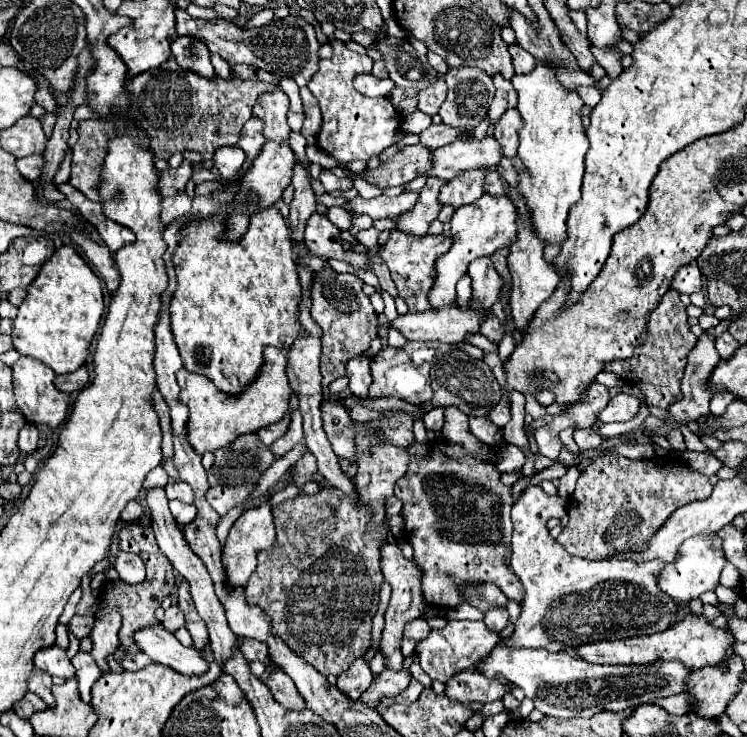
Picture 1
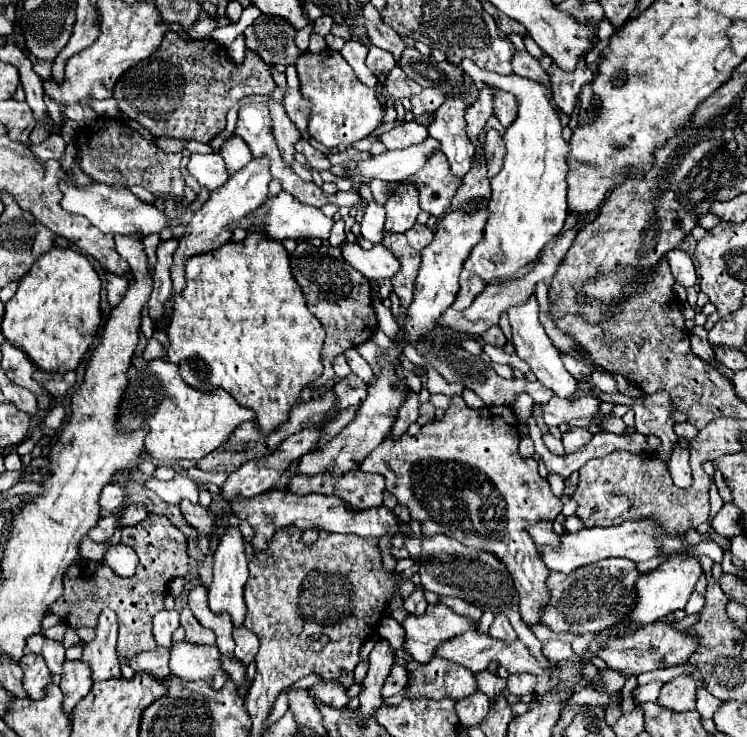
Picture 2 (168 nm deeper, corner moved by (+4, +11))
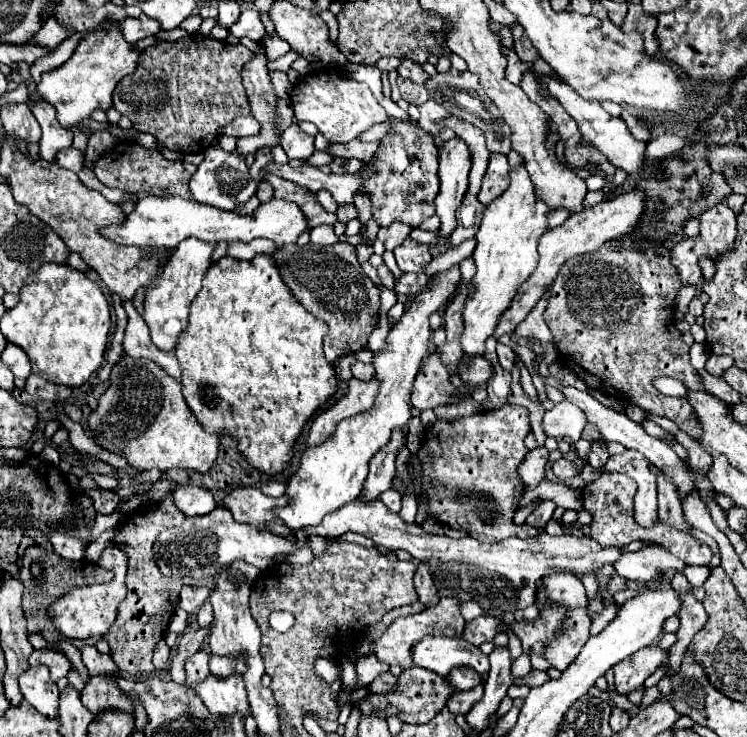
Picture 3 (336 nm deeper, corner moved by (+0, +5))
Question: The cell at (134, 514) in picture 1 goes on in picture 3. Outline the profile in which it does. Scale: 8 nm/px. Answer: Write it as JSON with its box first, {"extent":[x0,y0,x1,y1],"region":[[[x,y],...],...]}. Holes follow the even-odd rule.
{"extent":[89,490,121,514],"region":[[[89,490],[89,494],[91,494],[91,498],[93,498],[95,510],[101,512],[101,514],[111,514],[111,512],[115,512],[115,510],[119,508],[119,504],[121,504],[119,496],[117,496],[115,492],[111,492],[111,490]]]}

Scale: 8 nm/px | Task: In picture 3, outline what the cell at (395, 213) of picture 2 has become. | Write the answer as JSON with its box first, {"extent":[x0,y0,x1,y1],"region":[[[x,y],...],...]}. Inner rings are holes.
{"extent":[377,222,411,250],"region":[[[393,222],[387,228],[379,228],[377,238],[385,244],[385,250],[393,250],[393,248],[397,248],[409,236],[409,232],[411,232],[409,226],[401,224],[401,222]]]}

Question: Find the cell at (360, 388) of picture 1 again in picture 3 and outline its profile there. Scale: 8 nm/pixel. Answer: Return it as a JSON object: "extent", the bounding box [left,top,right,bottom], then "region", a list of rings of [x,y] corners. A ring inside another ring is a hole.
{"extent":[351,362,375,380],"region":[[[355,362],[355,366],[351,370],[353,370],[353,376],[359,380],[369,380],[375,374],[375,368],[371,364],[365,364],[365,362]]]}

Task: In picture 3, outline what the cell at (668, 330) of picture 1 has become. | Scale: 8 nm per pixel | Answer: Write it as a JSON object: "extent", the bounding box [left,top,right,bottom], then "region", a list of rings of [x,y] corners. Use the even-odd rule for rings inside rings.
{"extent":[545,238,701,436],"region":[[[615,238],[615,240],[609,240],[609,242],[605,242],[599,250],[587,252],[587,254],[581,254],[581,256],[575,256],[575,258],[569,258],[569,260],[561,266],[555,282],[551,284],[551,298],[549,298],[549,306],[547,306],[547,310],[545,310],[545,322],[547,322],[547,326],[549,326],[551,334],[553,334],[553,340],[555,340],[555,344],[557,344],[557,350],[559,350],[561,358],[563,358],[563,364],[565,364],[571,372],[575,372],[575,376],[581,378],[581,380],[587,384],[587,388],[607,392],[607,394],[615,396],[619,402],[623,402],[623,404],[631,404],[631,402],[633,402],[633,404],[639,404],[641,408],[645,408],[647,412],[653,412],[655,416],[665,416],[665,418],[669,418],[669,420],[675,420],[675,422],[679,424],[679,428],[681,428],[683,432],[687,432],[689,436],[697,436],[697,422],[693,422],[693,408],[689,406],[689,402],[685,402],[685,398],[669,398],[669,396],[663,396],[661,392],[657,392],[657,390],[651,386],[651,380],[653,380],[653,378],[657,378],[657,376],[671,376],[671,378],[679,378],[679,380],[685,384],[685,388],[689,388],[689,390],[701,390],[699,374],[697,374],[697,370],[689,364],[689,346],[681,340],[681,334],[679,334],[679,330],[677,330],[677,326],[675,326],[675,310],[673,310],[673,308],[675,308],[675,296],[677,296],[679,288],[683,286],[683,282],[681,282],[675,266],[671,264],[669,250],[667,250],[665,246],[647,246],[647,242],[641,240],[641,238],[639,238],[639,240],[635,242],[635,246],[631,246],[631,248],[621,248],[619,244],[621,244],[621,240],[617,240],[617,238]]]}

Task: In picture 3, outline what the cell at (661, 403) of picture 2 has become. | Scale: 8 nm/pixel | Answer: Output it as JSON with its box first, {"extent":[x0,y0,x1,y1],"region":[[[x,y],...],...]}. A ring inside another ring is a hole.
{"extent":[657,476,719,554],"region":[[[663,476],[657,480],[657,498],[659,498],[659,520],[661,522],[665,522],[667,526],[671,526],[675,530],[685,530],[687,534],[693,534],[695,538],[705,542],[715,554],[719,552],[717,542],[713,538],[709,538],[709,534],[705,534],[705,532],[701,532],[685,522],[681,502],[679,502],[677,492],[675,492],[675,484],[671,480],[665,480]]]}

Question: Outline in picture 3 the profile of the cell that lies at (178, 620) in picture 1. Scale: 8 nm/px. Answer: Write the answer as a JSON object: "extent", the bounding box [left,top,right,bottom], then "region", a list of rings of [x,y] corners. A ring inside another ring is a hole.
{"extent":[153,640,171,672],"region":[[[161,640],[161,642],[155,646],[155,652],[153,652],[153,666],[155,666],[155,672],[163,672],[163,670],[167,668],[169,656],[171,656],[171,648],[165,644],[165,640]]]}

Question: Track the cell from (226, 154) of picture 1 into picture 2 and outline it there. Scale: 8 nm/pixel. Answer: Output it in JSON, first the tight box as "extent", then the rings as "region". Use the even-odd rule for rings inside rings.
{"extent":[187,154,227,190],"region":[[[193,154],[189,164],[187,164],[187,170],[207,190],[217,190],[227,180],[225,162],[223,162],[223,158],[219,154],[207,154],[207,156]]]}

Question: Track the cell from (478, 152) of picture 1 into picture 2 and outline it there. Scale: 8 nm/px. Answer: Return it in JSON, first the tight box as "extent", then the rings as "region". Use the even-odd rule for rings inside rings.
{"extent":[357,136,441,182],"region":[[[429,136],[425,142],[409,146],[409,148],[387,150],[383,154],[375,154],[371,160],[357,164],[357,168],[365,178],[401,182],[413,176],[415,172],[419,172],[429,160],[429,156],[433,156],[439,150],[441,150],[441,142]]]}

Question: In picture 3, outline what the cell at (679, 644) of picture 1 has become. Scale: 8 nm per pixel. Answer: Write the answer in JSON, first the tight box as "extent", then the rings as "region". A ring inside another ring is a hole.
{"extent":[613,646,667,696],"region":[[[647,646],[645,650],[633,654],[633,658],[625,658],[625,662],[617,662],[617,666],[613,666],[617,694],[627,696],[633,690],[641,688],[643,682],[661,666],[665,656],[667,652],[661,650],[659,646],[651,646],[651,648]]]}

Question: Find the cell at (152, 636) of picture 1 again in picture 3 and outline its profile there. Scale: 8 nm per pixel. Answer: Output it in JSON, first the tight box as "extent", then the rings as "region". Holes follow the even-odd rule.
{"extent":[193,676,251,716],"region":[[[209,676],[209,682],[201,682],[201,686],[193,688],[209,712],[221,716],[249,716],[251,706],[247,700],[245,686],[241,686],[241,676],[225,678],[225,682],[217,682],[217,678]]]}

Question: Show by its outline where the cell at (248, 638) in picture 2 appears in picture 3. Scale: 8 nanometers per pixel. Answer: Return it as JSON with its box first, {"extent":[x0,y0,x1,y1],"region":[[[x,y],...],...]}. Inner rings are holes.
{"extent":[209,656,245,678],"region":[[[211,656],[209,658],[209,670],[215,678],[227,678],[233,674],[241,674],[241,670],[245,670],[245,666],[241,666],[241,662],[233,662],[233,658]]]}

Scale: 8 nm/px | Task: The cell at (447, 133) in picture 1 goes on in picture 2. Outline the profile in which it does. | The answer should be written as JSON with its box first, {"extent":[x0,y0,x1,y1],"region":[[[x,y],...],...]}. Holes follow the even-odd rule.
{"extent":[381,122,429,150],"region":[[[405,122],[401,126],[395,126],[391,128],[389,132],[385,132],[381,136],[381,142],[389,148],[389,150],[401,150],[401,148],[407,148],[407,146],[413,146],[413,144],[419,144],[421,140],[425,140],[429,134],[427,134],[427,126],[421,126],[417,122]]]}

